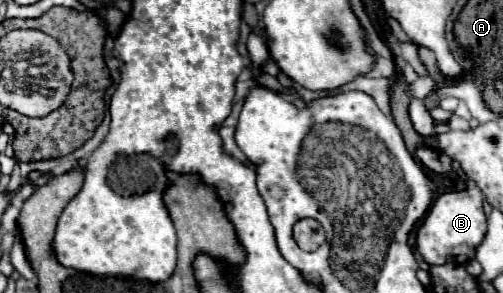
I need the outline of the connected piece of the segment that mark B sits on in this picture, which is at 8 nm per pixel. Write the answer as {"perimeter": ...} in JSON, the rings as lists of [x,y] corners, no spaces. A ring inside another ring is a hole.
{"perimeter":[[[417,147],[415,155],[427,169],[441,171],[441,173],[461,181],[461,185],[457,189],[445,191],[435,199],[433,207],[429,209],[429,213],[425,215],[423,223],[417,229],[417,249],[423,257],[423,261],[429,265],[445,265],[445,263],[463,265],[475,257],[477,247],[481,245],[481,241],[487,233],[487,219],[483,213],[483,193],[475,185],[475,181],[471,181],[463,175],[457,175],[453,171],[449,157],[441,155],[429,147]]]}

